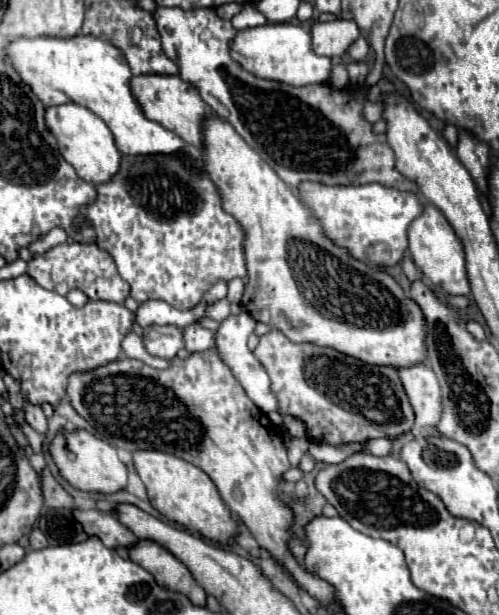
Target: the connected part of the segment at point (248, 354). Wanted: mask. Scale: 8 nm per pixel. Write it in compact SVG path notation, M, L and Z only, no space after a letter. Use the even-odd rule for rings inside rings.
M242 311L240 315L230 315L228 319L224 319L224 321L220 323L220 329L218 329L218 333L216 333L216 347L218 347L218 353L222 355L222 359L226 361L226 365L232 369L234 377L236 377L236 379L240 381L240 385L244 387L246 395L262 409L262 413L268 415L268 419L270 419L276 427L280 427L280 425L282 425L282 413L280 413L280 409L278 409L276 395L274 395L272 389L270 389L270 377L268 377L268 373L264 371L264 367L260 365L260 361L252 355L252 351L250 351L248 345L246 345L248 335L254 331L254 327L256 327L256 321L252 319L250 313Z

